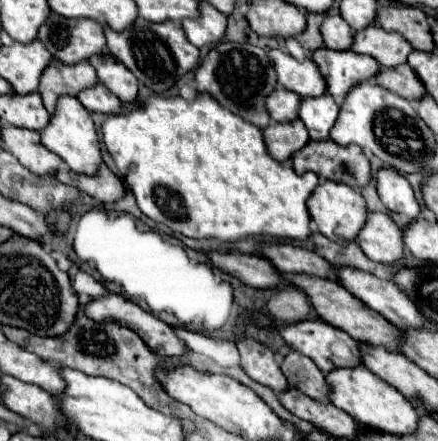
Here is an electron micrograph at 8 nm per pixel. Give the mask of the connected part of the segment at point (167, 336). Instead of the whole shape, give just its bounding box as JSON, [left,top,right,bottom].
[85,293,187,357]

